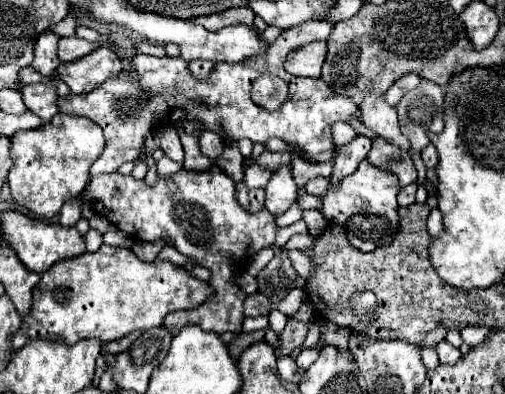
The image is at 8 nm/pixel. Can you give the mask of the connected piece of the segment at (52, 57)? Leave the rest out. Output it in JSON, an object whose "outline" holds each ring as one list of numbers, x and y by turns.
{"outline":[[52,31,44,33,38,37,36,47,34,47,34,61,32,61,32,69,36,69,40,75,44,77,52,77,54,71,60,65,60,59,56,55,58,51,58,35,54,35]]}

